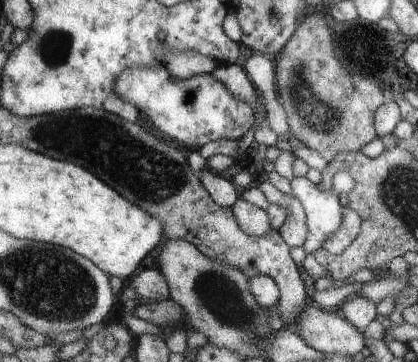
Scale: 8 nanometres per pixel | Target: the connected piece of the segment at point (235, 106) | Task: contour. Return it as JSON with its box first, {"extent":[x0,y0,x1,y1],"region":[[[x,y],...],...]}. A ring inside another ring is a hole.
{"extent":[114,64,255,146],"region":[[[161,64],[157,69],[149,67],[126,68],[114,83],[116,91],[131,104],[144,112],[152,123],[164,134],[175,138],[189,146],[205,146],[219,139],[241,140],[255,126],[255,110],[236,96],[220,80],[211,73],[200,74],[186,80],[177,80],[169,74],[169,70]]]}

